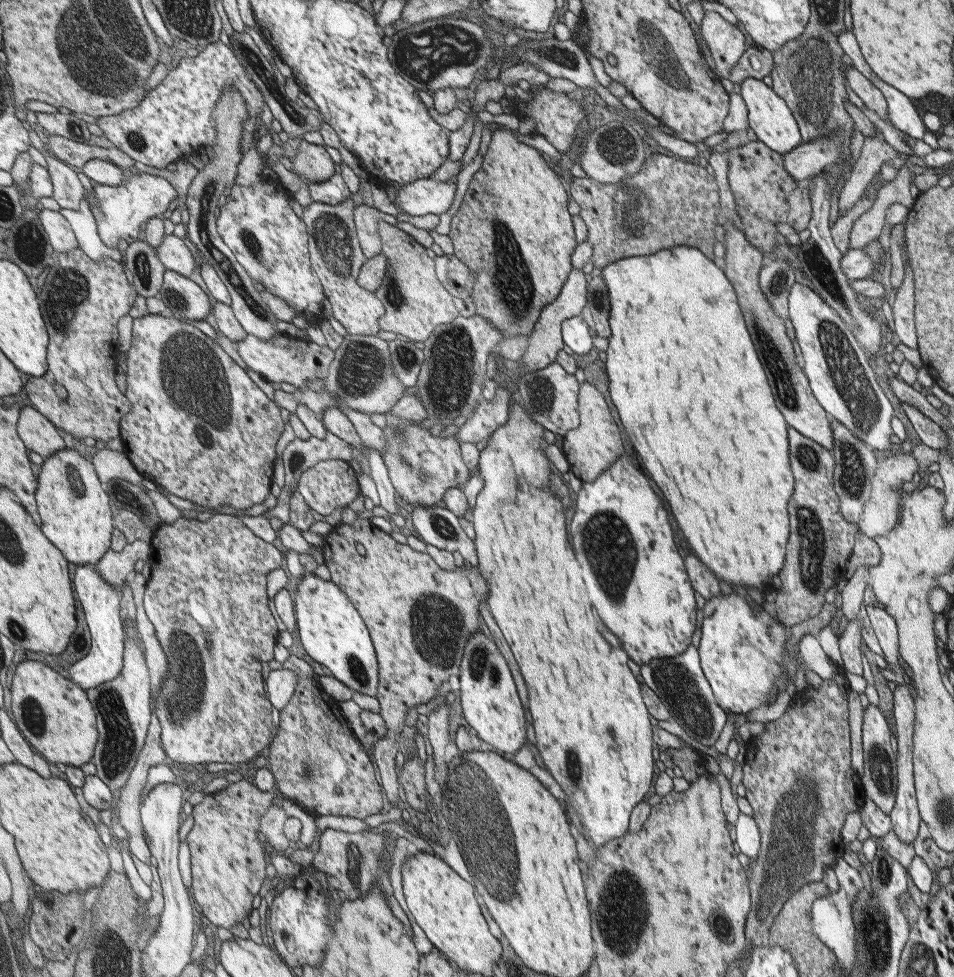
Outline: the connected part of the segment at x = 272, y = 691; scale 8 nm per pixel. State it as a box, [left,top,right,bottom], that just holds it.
[266,669,300,711]

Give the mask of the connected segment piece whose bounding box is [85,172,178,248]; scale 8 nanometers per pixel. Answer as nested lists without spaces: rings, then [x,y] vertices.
[[[142,172],[131,175],[122,186],[94,183],[93,194],[85,195],[88,207],[96,216],[101,238],[107,246],[113,248],[119,248],[121,240],[131,240],[131,243],[139,241],[139,232],[155,216],[167,214],[171,202],[177,198],[177,190],[169,180]]]

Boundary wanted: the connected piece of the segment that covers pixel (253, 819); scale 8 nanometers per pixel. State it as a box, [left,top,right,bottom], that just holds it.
[187,780,278,931]

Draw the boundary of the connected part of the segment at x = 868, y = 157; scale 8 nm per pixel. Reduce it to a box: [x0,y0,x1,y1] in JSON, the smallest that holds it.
[837,129,899,213]

